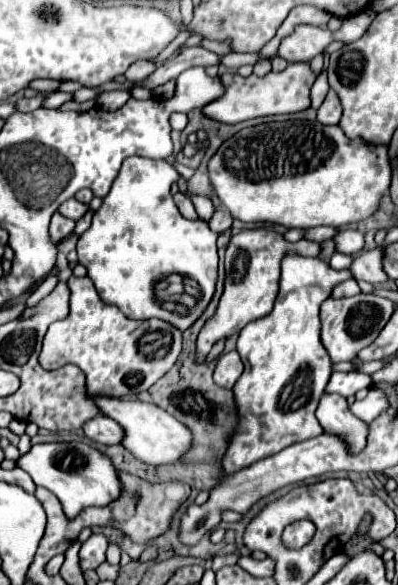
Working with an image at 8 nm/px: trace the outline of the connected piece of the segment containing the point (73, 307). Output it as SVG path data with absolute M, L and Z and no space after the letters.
M70 277L70 315L50 325L40 361L44 369L58 369L74 363L86 373L88 393L128 397L146 391L172 369L182 351L182 331L162 319L132 321L116 307L104 303L90 277Z

